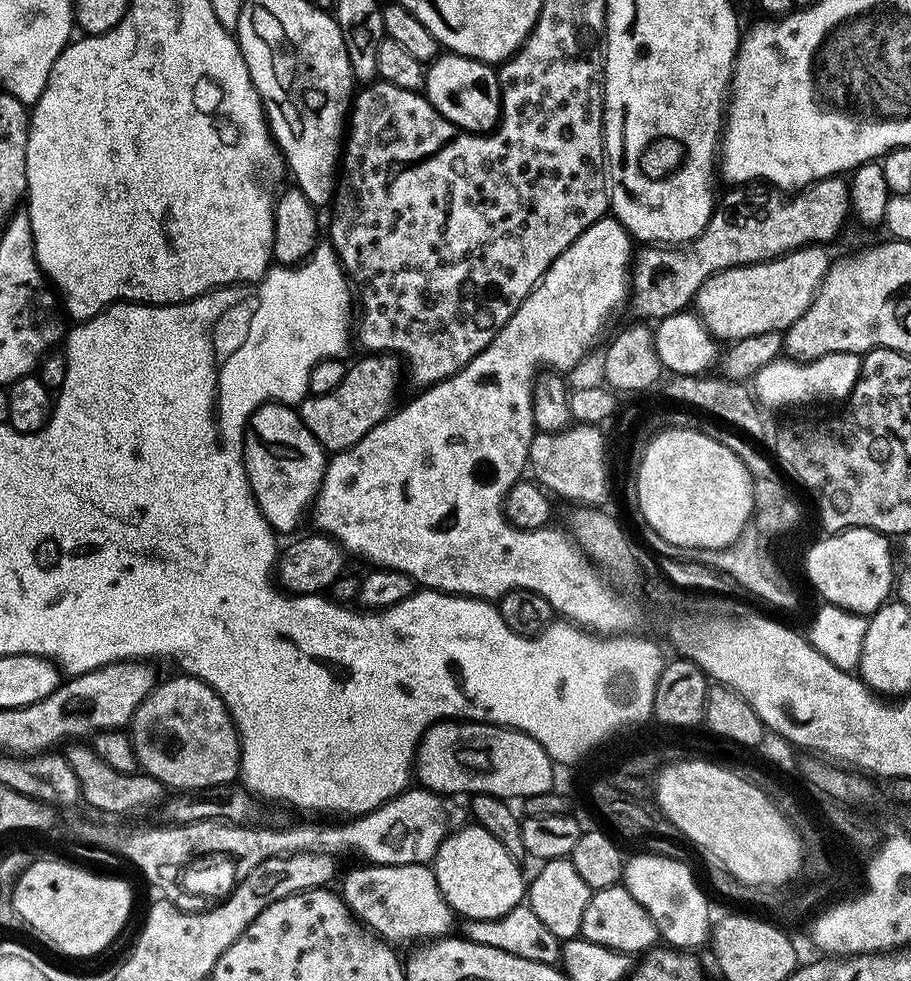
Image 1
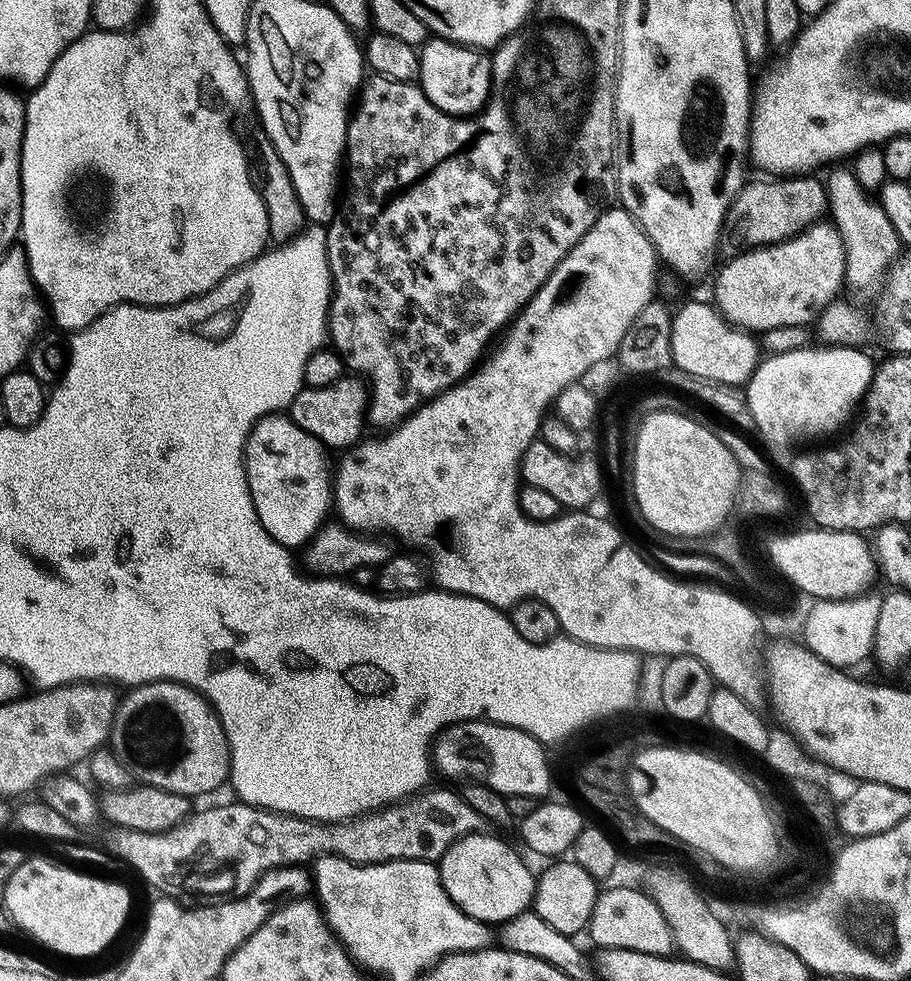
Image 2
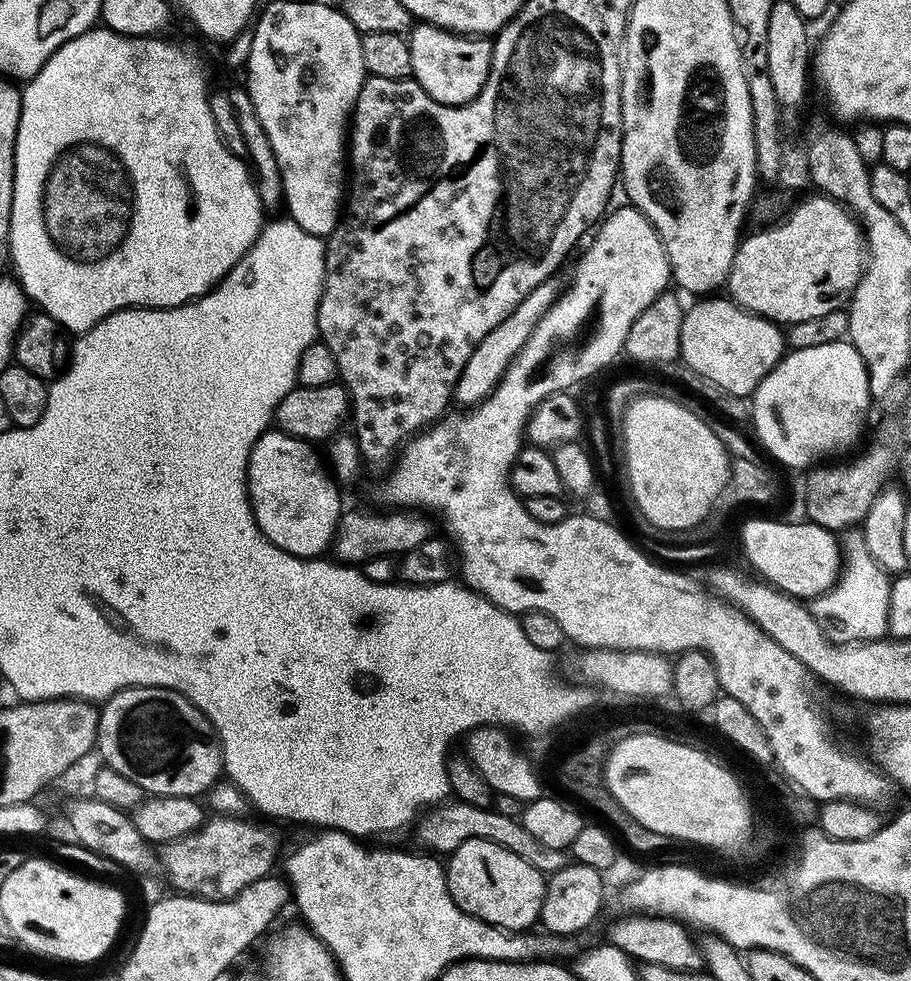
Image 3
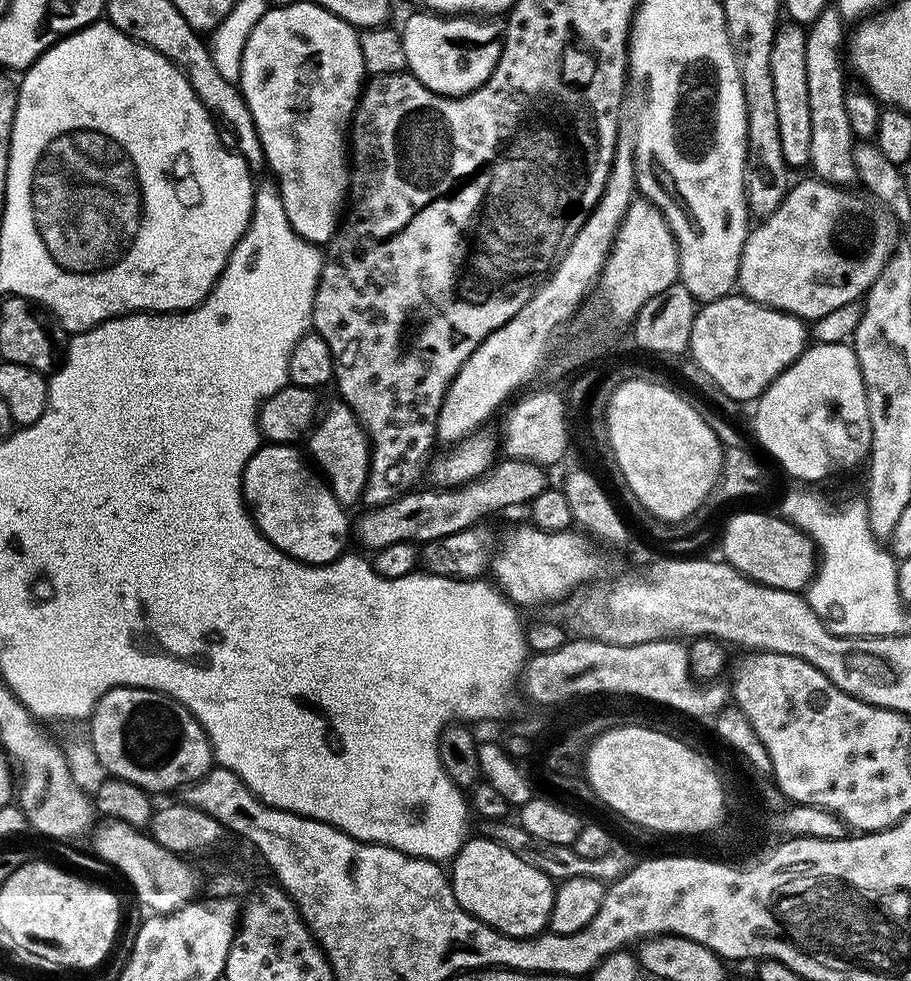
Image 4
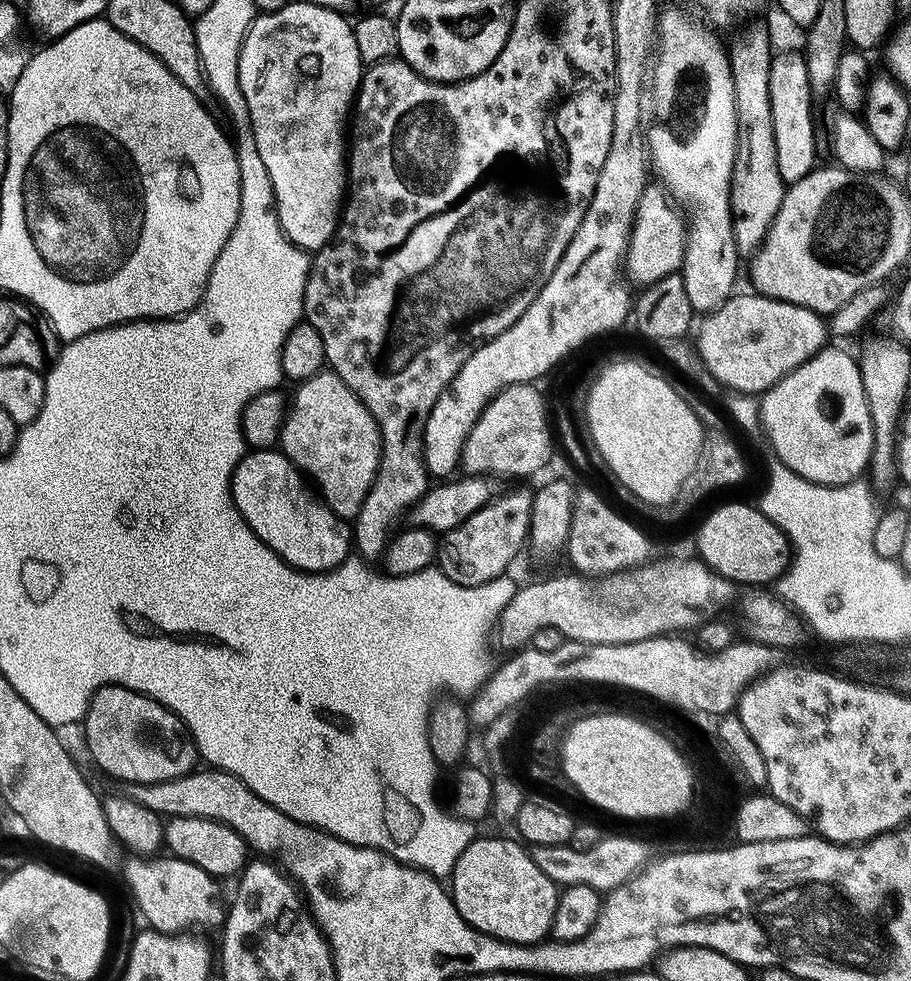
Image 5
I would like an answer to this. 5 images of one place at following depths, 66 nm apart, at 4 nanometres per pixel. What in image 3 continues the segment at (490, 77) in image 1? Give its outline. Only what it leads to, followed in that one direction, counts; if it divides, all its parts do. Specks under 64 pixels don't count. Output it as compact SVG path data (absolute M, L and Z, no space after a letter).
M420 22L410 32L410 62L412 76L439 104L462 105L471 102L484 89L488 72L492 68L493 41L479 40L476 36L455 36L452 30L436 27L434 24Z

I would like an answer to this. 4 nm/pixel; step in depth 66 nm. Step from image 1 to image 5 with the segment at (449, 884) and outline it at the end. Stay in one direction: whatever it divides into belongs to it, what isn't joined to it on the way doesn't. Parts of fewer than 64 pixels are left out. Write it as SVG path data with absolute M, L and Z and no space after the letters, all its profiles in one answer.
M484 836L481 840L474 838L470 846L462 850L462 858L458 858L450 877L450 895L458 914L479 932L511 944L539 944L552 930L558 885L538 870L538 862L534 862L531 851L519 839L499 840L496 836Z

